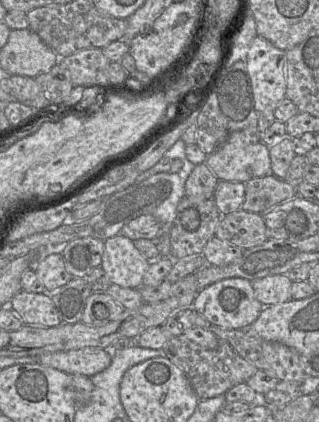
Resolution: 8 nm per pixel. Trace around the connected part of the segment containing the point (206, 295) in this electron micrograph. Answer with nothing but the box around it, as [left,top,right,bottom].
[192,277,264,329]

